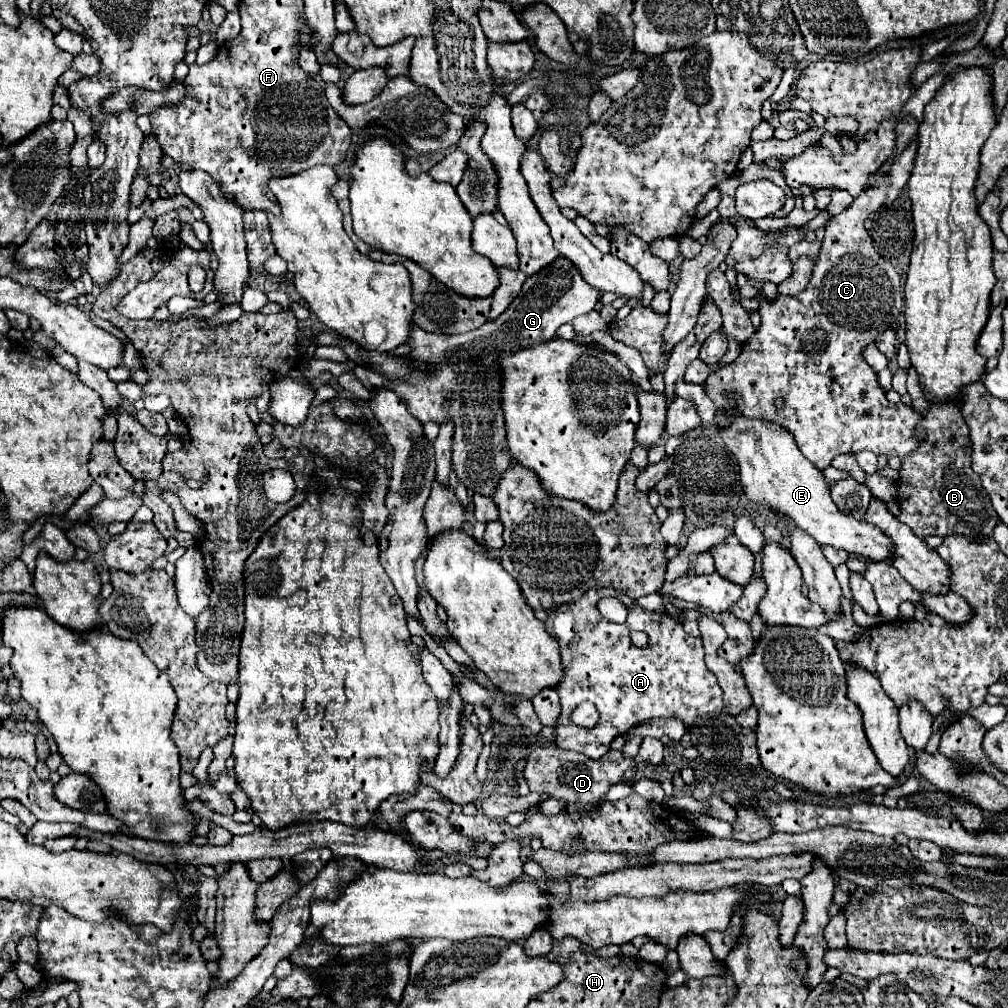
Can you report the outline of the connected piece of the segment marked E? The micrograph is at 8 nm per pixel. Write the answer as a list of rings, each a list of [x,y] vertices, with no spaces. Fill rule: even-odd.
[[[735,412],[733,418],[729,418],[729,426],[721,428],[719,434],[739,460],[741,484],[747,500],[769,506],[791,518],[797,528],[805,530],[821,546],[829,544],[857,556],[865,556],[873,562],[881,562],[891,556],[889,538],[885,538],[881,530],[837,510],[829,496],[829,484],[811,462],[801,458],[801,450],[797,450],[797,442],[793,442],[793,434],[789,434],[789,430],[773,422],[763,422],[761,418],[749,420],[747,416]]]

